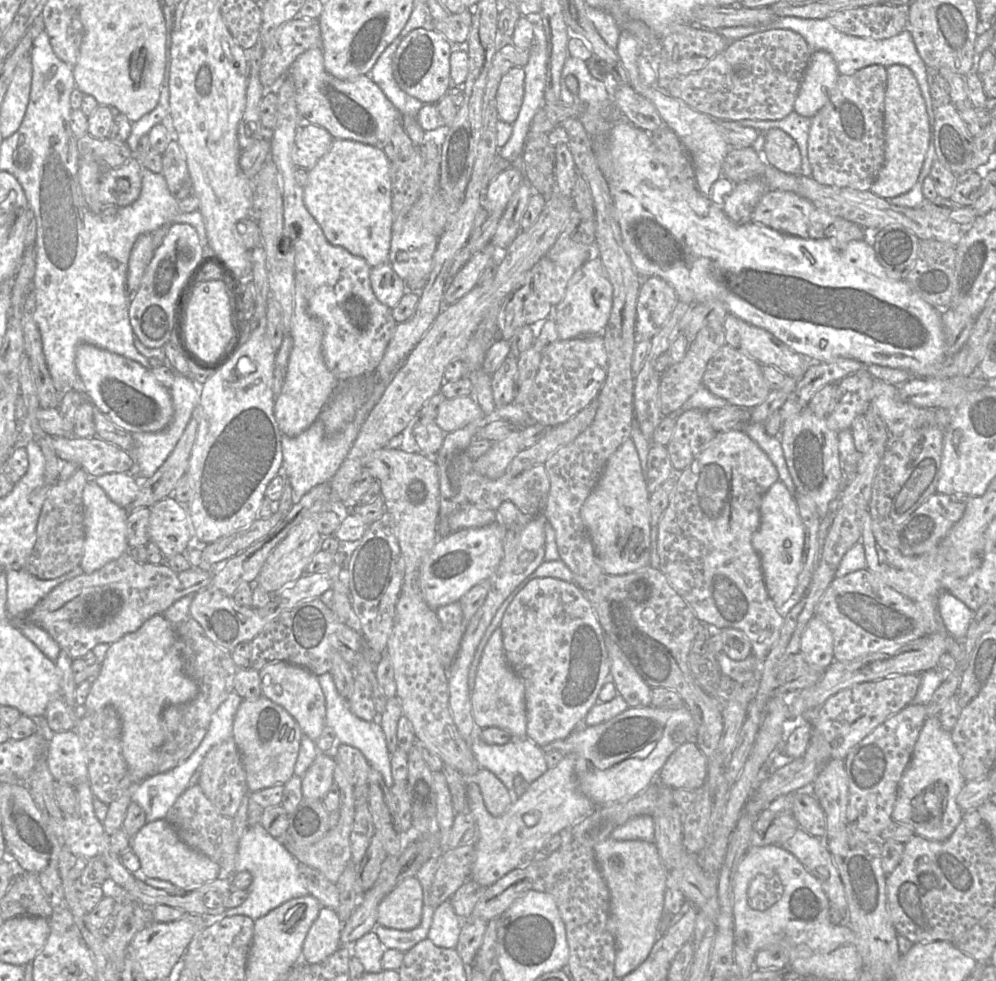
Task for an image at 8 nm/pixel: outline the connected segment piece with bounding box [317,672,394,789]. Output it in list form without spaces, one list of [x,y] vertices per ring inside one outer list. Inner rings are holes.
[[[330,672],[318,675],[317,678],[325,697],[325,724],[335,731],[338,743],[357,748],[364,755],[371,767],[381,773],[385,785],[389,789],[394,784],[391,774],[391,753],[388,751],[385,736],[378,720],[364,721],[354,715],[349,708],[347,699],[338,693]]]

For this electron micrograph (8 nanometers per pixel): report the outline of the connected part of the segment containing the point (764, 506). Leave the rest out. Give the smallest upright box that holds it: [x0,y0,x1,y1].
[751,481,805,612]

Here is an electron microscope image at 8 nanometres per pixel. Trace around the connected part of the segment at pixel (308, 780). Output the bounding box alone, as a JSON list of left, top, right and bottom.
[301,752,336,800]

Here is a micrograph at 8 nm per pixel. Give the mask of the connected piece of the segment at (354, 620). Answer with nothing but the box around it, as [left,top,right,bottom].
[321,568,362,634]

